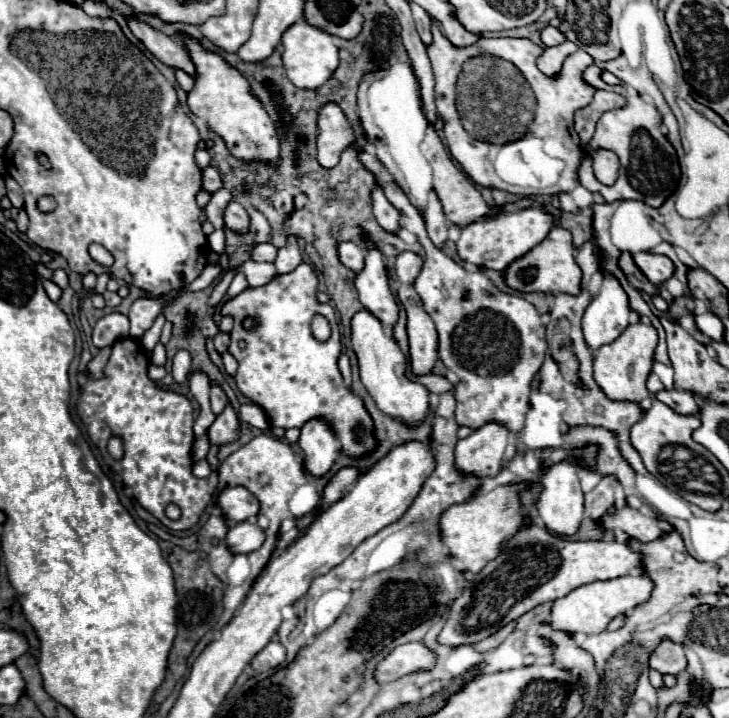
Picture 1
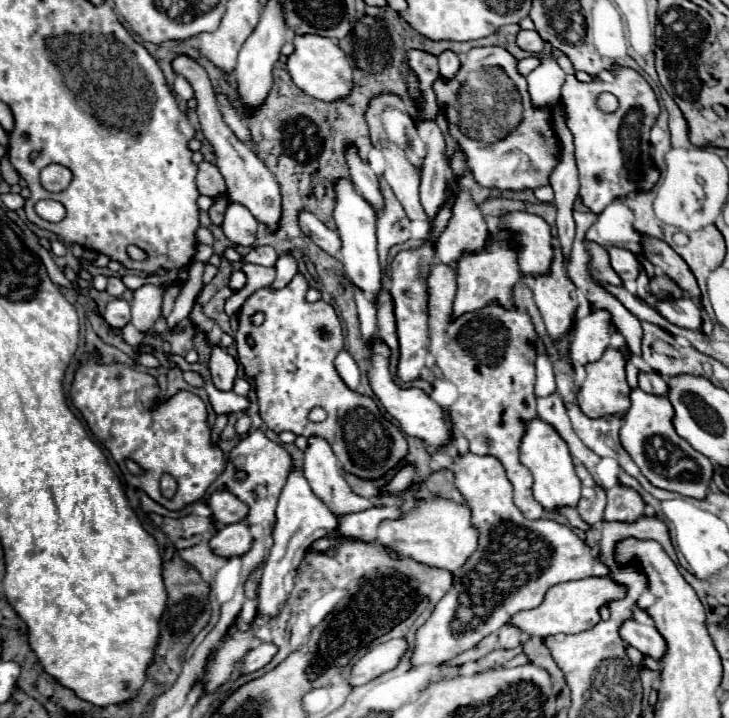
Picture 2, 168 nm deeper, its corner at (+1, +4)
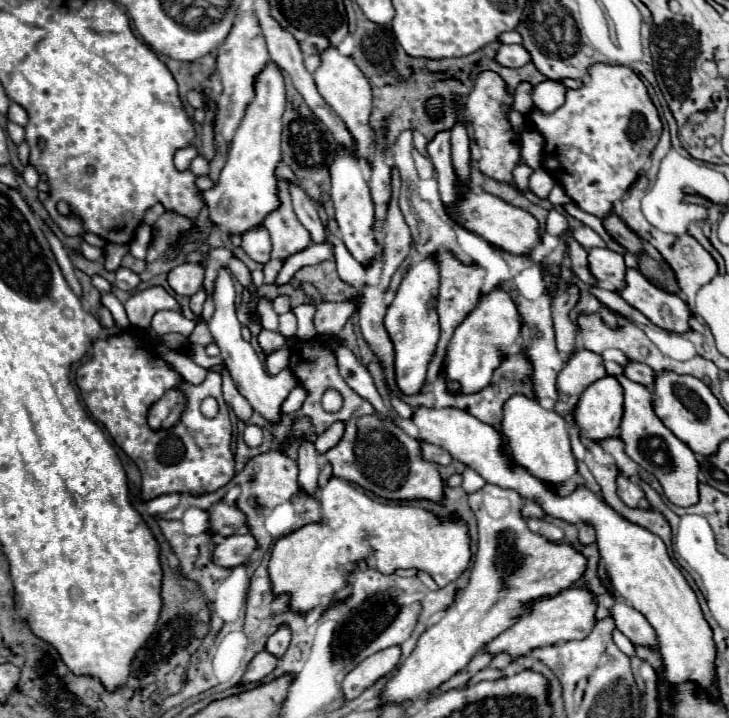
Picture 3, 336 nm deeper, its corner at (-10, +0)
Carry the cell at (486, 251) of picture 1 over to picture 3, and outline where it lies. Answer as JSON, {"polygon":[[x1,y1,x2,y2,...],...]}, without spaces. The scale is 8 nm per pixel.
{"polygon":[[492,290,488,296,480,298,476,310,456,328,446,356,444,356,444,376,450,382,458,382,460,394,474,394,486,388,492,380,494,370,502,360,520,350,520,316,514,298,506,290]]}

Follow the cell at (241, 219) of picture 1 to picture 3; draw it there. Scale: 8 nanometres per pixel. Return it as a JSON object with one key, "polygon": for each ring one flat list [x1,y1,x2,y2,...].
{"polygon":[[260,226,260,230,250,230,248,234,244,234,242,238,242,250,258,264,266,264,270,260,270,238,268,238,268,230,264,226]]}

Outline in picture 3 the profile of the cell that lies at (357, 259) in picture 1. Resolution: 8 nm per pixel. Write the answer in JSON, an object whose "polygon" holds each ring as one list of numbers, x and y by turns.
{"polygon":[[288,182,288,188,290,188,290,198,292,198,294,212,296,212,298,220,302,222,302,226,310,232,312,242,318,242,318,244,326,242,324,228,322,228,322,222,320,222,320,218,318,218,316,204,308,198,308,194,306,194,298,184,290,184,290,182]]}

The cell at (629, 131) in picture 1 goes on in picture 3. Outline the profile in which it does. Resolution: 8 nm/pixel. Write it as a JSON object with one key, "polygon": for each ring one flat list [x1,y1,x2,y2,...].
{"polygon":[[602,62,588,68,588,82,580,88,566,90,566,100,558,110,544,114,538,108,532,108,526,114,526,120,544,138,542,168,564,188,568,198,580,210,598,218,608,216,614,202,636,182,662,134,662,122,640,76,626,66,610,66]]}

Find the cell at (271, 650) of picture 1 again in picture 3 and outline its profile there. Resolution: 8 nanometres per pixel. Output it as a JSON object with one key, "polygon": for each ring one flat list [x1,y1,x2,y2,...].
{"polygon":[[262,650,260,654,256,654,256,658,248,664,248,670,244,674,244,682,260,682,262,678,266,678,274,668,276,668,278,660,272,658,272,654,268,654,266,650]]}

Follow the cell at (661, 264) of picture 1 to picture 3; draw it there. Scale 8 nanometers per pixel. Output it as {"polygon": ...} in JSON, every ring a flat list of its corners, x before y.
{"polygon":[[592,248,588,252,588,268,596,282,600,284,600,288,620,290,620,286,624,286,626,266,622,254,612,252,608,248]]}

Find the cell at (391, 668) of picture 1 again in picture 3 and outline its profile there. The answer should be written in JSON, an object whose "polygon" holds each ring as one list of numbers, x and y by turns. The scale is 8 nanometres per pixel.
{"polygon":[[390,646,386,650,380,650,372,656,368,656,366,660,362,660,360,664,356,664,344,678,342,682,342,690,344,690,344,700,354,700,358,698,368,686,372,686,378,678,386,676,388,672,392,672,396,668,400,660,400,648,398,646]]}

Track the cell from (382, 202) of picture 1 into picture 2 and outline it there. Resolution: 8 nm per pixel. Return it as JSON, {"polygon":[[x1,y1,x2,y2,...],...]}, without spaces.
{"polygon":[[351,146,347,150,347,162,349,162,349,170,351,170,351,182,357,190,359,196,363,196,375,212,381,212,385,208,385,198,381,194,381,184,379,184,379,178,375,176,375,172,369,168,367,162,363,162,355,148]]}

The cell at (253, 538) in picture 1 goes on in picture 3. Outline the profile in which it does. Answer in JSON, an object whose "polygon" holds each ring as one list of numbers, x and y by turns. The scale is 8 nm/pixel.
{"polygon":[[232,534,222,544,216,546,212,560,222,568,234,568,248,560,248,556,256,550,256,540,252,534]]}

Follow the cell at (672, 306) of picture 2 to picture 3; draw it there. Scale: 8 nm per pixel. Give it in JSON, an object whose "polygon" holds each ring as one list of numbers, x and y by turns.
{"polygon":[[628,268,624,276,626,286,618,294,638,312,642,312,652,324,670,332,690,330,688,318,692,316,684,300,676,294,664,292,650,284,638,270]]}

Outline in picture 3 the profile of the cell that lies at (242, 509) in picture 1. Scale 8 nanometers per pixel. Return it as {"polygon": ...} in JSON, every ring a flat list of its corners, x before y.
{"polygon":[[216,502,208,510,208,514,210,514,210,534,214,534,214,536,226,538,246,526,244,514,240,514,240,510,236,510,236,506,230,506,224,502]]}

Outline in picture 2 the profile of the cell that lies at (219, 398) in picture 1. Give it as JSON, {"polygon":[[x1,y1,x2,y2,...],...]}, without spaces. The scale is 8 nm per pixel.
{"polygon":[[213,348,207,366,209,366,211,380,217,390,233,388,233,380,237,376,237,362,233,356,229,356,223,348]]}

